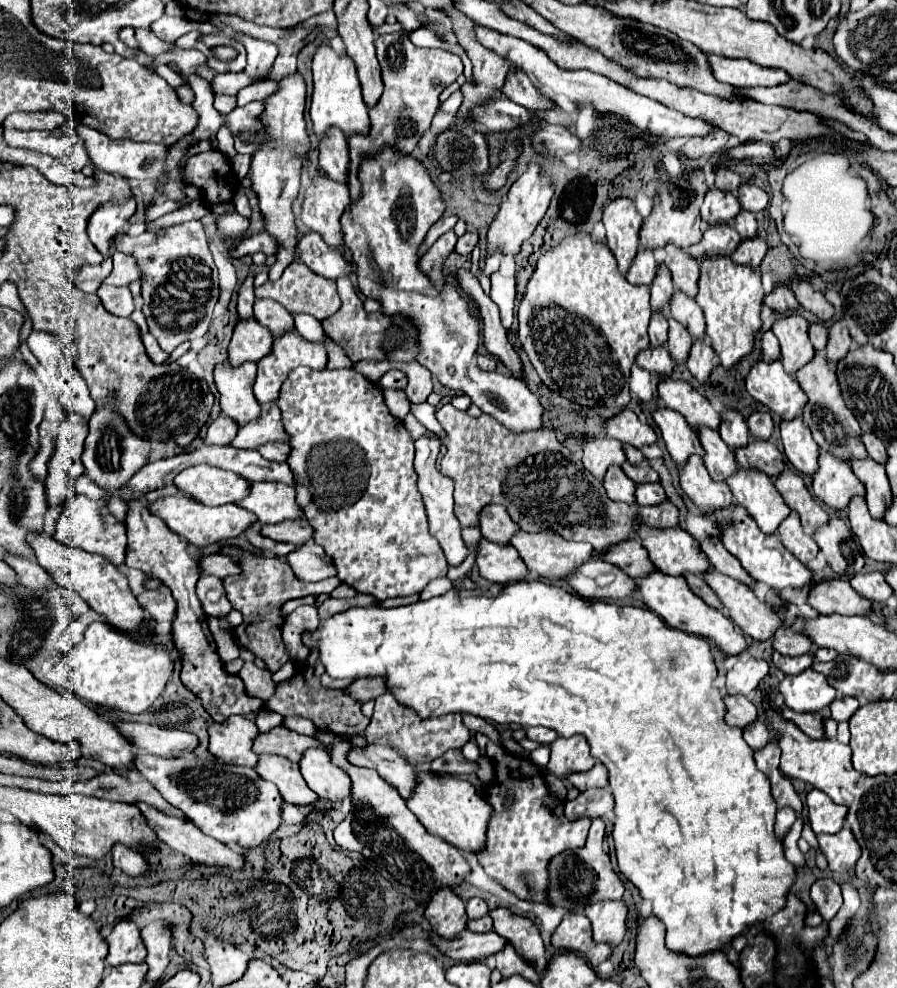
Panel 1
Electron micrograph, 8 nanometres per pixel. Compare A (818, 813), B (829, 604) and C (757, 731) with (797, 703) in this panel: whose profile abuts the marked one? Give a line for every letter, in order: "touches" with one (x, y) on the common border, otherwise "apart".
A: apart
B: apart
C: apart

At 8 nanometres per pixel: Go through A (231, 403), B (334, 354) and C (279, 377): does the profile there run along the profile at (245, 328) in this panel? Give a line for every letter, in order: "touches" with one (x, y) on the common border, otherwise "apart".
A: touches (241, 365)
B: apart
C: touches (269, 353)

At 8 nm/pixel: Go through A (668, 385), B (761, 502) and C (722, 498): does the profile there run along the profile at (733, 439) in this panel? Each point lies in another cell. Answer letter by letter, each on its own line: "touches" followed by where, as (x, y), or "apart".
A: touches (720, 422)
B: apart
C: apart

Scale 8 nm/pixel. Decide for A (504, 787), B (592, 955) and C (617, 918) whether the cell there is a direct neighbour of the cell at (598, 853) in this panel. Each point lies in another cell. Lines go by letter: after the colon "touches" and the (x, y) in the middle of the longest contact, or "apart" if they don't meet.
A: touches (559, 853)
B: touches (576, 912)
C: touches (601, 901)

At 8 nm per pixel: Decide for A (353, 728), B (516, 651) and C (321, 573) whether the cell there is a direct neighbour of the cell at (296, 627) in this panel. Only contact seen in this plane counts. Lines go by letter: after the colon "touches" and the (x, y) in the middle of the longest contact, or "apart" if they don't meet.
A: touches (305, 659)
B: touches (308, 630)
C: apart

